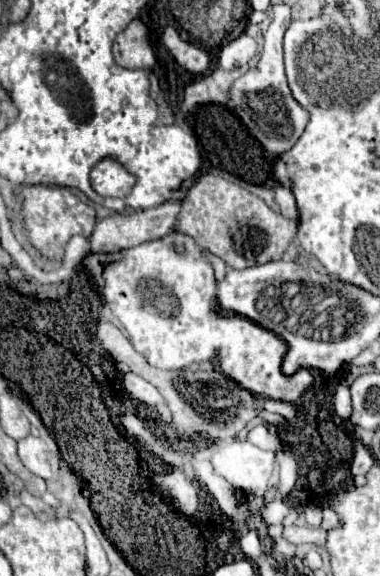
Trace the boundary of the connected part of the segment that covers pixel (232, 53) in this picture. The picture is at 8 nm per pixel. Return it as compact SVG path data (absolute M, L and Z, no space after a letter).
M242 33L238 39L230 41L224 49L222 49L222 69L226 71L232 71L236 67L242 67L246 65L256 53L256 41Z

